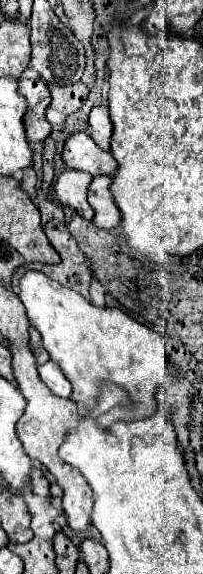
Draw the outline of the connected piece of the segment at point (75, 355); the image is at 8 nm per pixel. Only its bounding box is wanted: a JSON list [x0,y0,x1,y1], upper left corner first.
[19,270,183,428]

